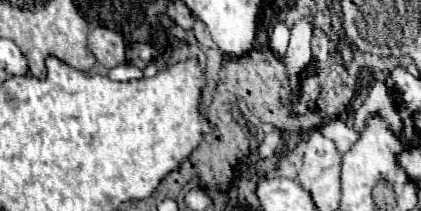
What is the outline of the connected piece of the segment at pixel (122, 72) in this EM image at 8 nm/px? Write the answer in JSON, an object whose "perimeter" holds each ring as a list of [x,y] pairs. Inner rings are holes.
{"perimeter":[[[117,65],[109,71],[109,79],[113,81],[131,81],[131,79],[143,79],[143,71],[133,65]]]}

